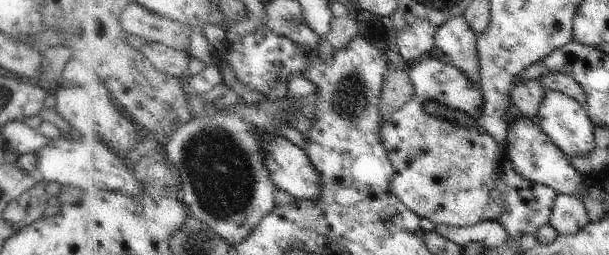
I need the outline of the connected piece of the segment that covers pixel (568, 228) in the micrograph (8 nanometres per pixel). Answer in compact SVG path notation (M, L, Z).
M557 195L555 208L552 209L551 220L548 223L559 235L577 234L589 222L587 210L581 200L573 195Z

